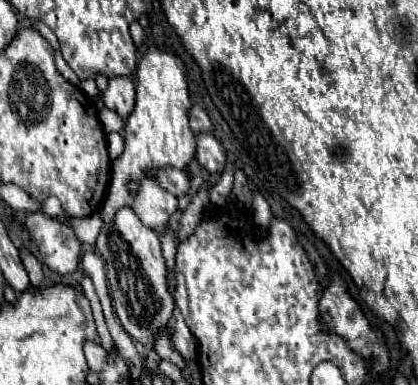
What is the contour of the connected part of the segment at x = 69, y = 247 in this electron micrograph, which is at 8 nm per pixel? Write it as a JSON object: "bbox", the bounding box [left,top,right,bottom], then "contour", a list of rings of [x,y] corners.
{"bbox":[24,210,82,274],"contour":[[[42,210],[26,212],[24,228],[36,242],[44,262],[58,274],[72,274],[80,262],[82,242],[76,238],[68,220],[48,216]]]}

